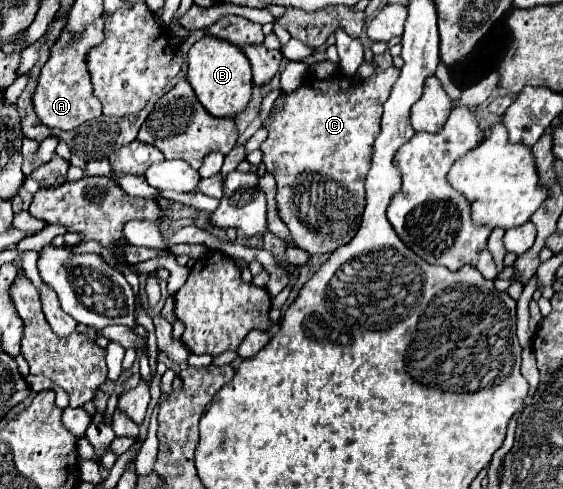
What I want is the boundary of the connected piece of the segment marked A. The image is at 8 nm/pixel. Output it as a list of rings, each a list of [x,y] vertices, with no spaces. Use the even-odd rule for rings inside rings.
[[[95,20],[87,26],[85,34],[79,40],[71,40],[71,36],[63,30],[55,46],[51,48],[51,58],[41,70],[39,84],[33,96],[33,106],[37,116],[45,126],[71,130],[87,120],[93,120],[101,114],[101,102],[93,94],[93,86],[89,80],[89,72],[85,66],[85,54],[91,46],[99,44],[103,40],[103,20]]]

